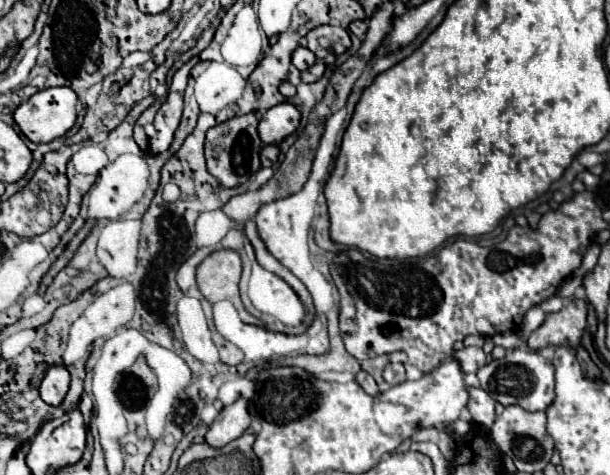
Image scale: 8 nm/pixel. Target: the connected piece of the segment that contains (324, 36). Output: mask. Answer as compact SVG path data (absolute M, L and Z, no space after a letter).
M321 25L307 33L307 47L315 53L315 57L325 59L327 55L345 53L351 47L351 39L343 27Z

